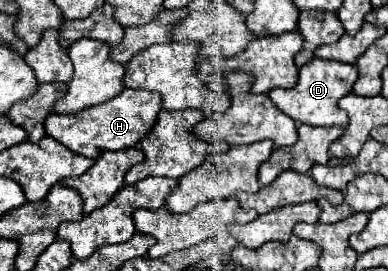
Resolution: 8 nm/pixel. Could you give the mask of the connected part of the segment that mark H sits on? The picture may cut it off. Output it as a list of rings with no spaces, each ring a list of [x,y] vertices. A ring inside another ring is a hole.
[[[124,89],[112,101],[84,109],[80,113],[72,115],[50,113],[46,117],[46,133],[58,139],[62,145],[66,145],[70,151],[96,159],[102,151],[118,151],[134,147],[156,125],[160,111],[162,111],[162,99],[158,93],[144,89]]]

